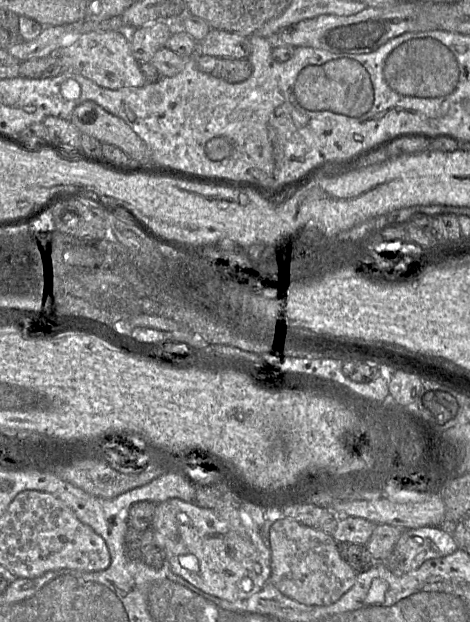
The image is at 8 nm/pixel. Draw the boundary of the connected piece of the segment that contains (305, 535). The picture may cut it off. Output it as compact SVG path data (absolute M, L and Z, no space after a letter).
M265 514L261 537L271 552L270 582L287 597L306 605L329 605L354 585L357 573L342 558L330 534L286 517L266 520Z

